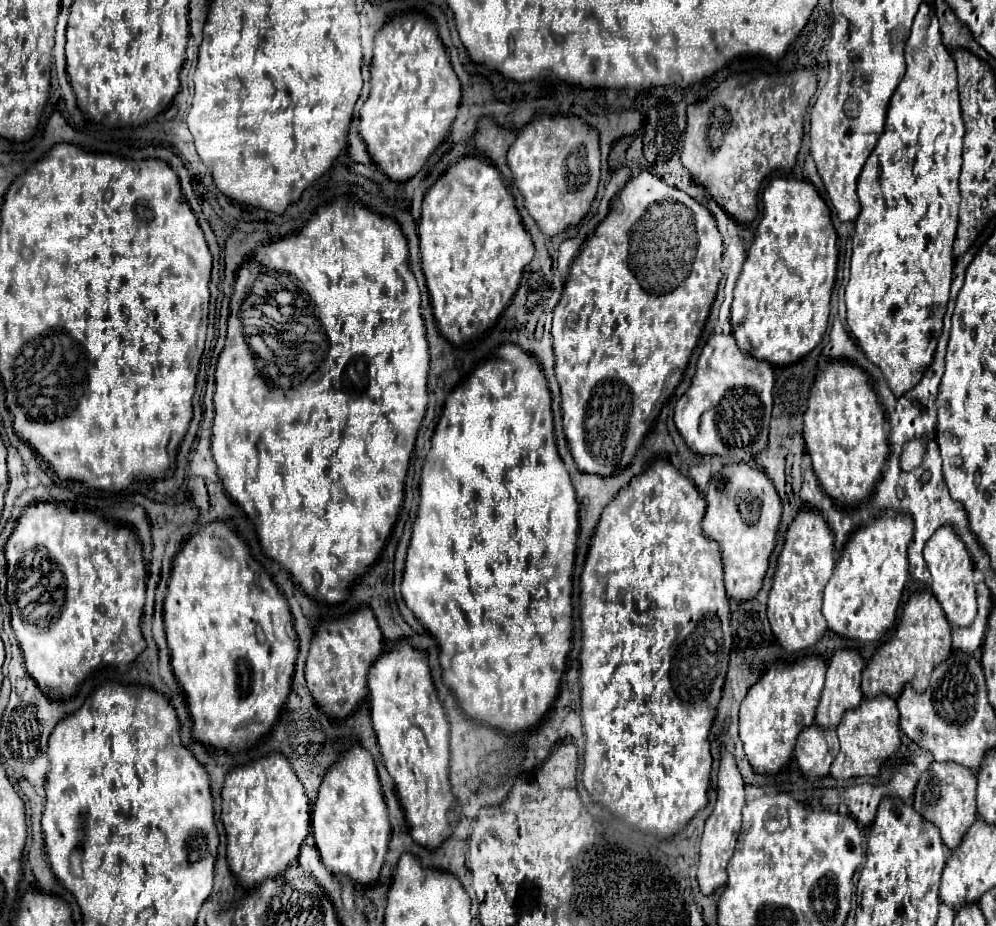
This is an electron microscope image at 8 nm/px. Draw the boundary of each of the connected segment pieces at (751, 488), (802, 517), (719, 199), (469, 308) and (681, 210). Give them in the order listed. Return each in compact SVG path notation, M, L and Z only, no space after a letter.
M727 464L717 472L707 488L707 514L703 532L709 540L721 546L723 582L729 598L753 598L769 568L769 554L775 546L777 526L781 520L781 500L765 470L747 464Z
M803 506L785 532L783 550L777 558L767 602L771 630L787 652L807 648L825 634L827 624L821 612L821 594L827 580L831 578L833 566L833 532L819 510Z
M799 69L797 72L789 72L789 76L753 72L753 76L741 74L737 78L725 78L713 92L705 96L705 100L687 106L687 134L683 140L681 164L689 170L693 180L701 184L713 196L713 200L737 222L751 222L757 216L759 186L771 170L791 170L795 166L803 138L803 118L815 90L817 78L811 70Z
M461 156L455 160L427 190L417 230L421 266L439 330L451 344L469 342L477 334L489 330L497 322L499 314L509 306L515 290L519 288L521 272L535 252L531 236L521 224L515 200L509 194L499 170L481 156Z
M639 172L627 178L627 182L621 186L619 194L611 200L609 214L605 220L595 228L595 232L585 240L579 256L573 260L569 278L565 282L561 300L557 304L557 312L553 312L553 348L555 348L555 374L561 388L561 410L563 410L563 428L565 436L571 448L571 454L577 462L577 468L589 474L601 474L611 476L621 472L627 464L631 464L635 450L639 448L643 436L647 434L651 422L659 416L663 402L675 392L677 384L683 378L683 372L687 368L689 356L693 348L697 346L697 340L701 336L701 330L705 326L705 320L709 316L711 304L715 300L717 284L721 280L721 254L723 254L723 238L717 230L717 222L711 216L711 212L701 206L697 200L693 200L689 194L677 190L675 186L669 186L665 180L649 174Z

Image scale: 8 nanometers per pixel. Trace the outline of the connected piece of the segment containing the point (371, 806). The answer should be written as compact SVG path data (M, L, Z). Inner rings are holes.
M353 744L353 748L333 764L333 770L325 774L313 804L311 830L329 872L343 874L357 884L377 882L385 862L391 824L373 758L361 744Z

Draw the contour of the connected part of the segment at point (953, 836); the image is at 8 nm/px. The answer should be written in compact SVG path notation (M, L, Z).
M931 762L917 782L913 808L939 828L947 848L955 848L961 842L963 834L967 832L967 828L973 824L977 816L975 788L977 788L975 772L971 768L953 762Z

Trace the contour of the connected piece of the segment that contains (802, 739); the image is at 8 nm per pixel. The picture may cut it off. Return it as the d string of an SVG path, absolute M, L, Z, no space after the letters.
M819 724L803 728L797 736L795 758L799 768L809 780L829 774L829 766L839 752L839 740L835 730L823 730Z

